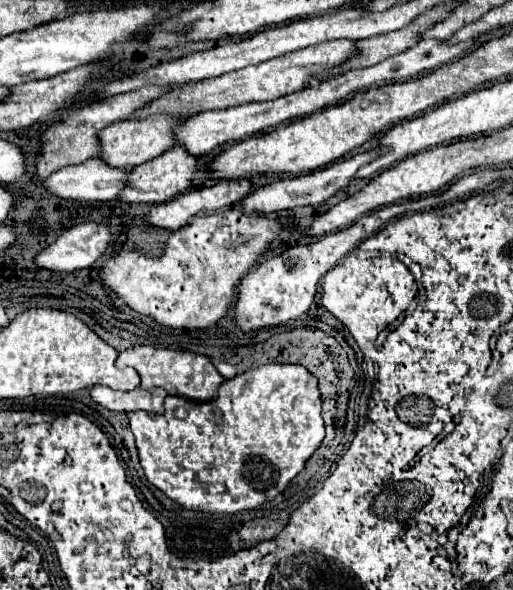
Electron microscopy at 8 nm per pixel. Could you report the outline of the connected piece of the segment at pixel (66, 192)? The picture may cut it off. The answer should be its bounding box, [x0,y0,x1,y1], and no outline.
[42,160,126,202]

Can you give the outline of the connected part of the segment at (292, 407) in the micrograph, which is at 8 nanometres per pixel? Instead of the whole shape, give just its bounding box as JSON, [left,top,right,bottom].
[130,364,324,514]

